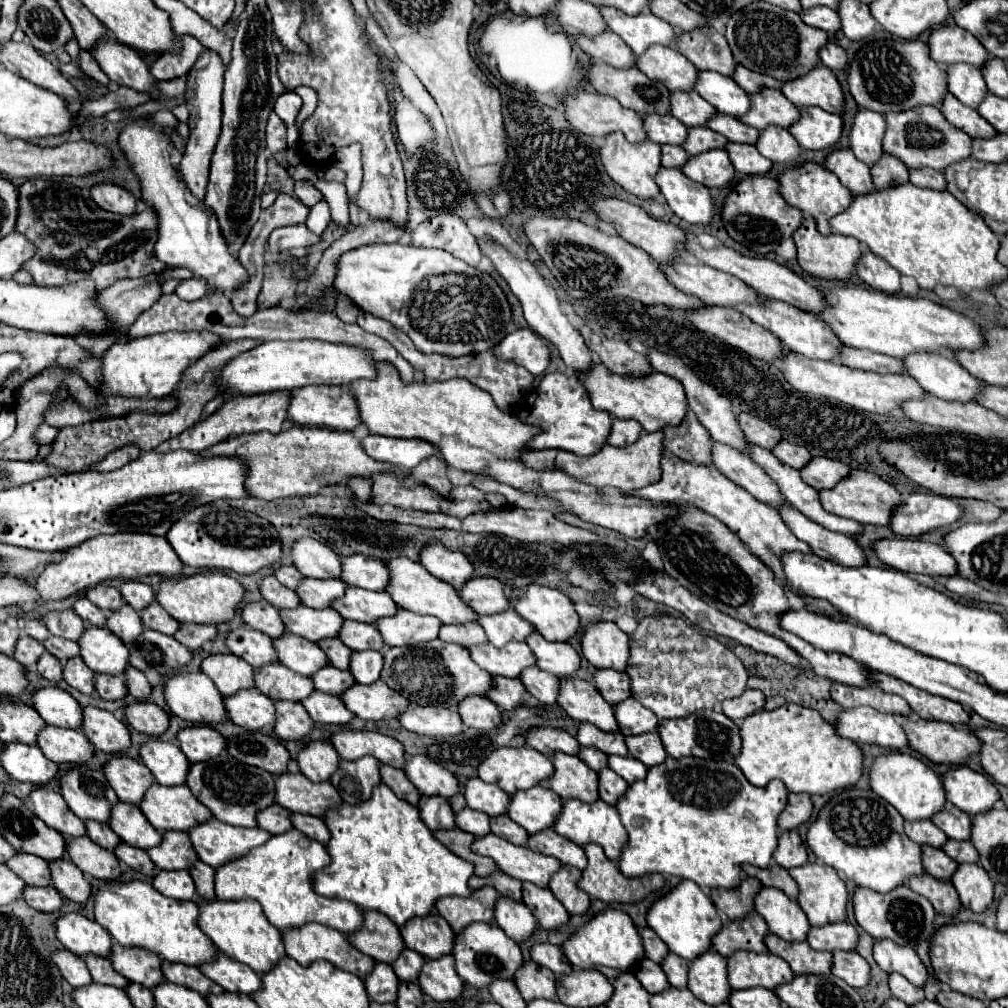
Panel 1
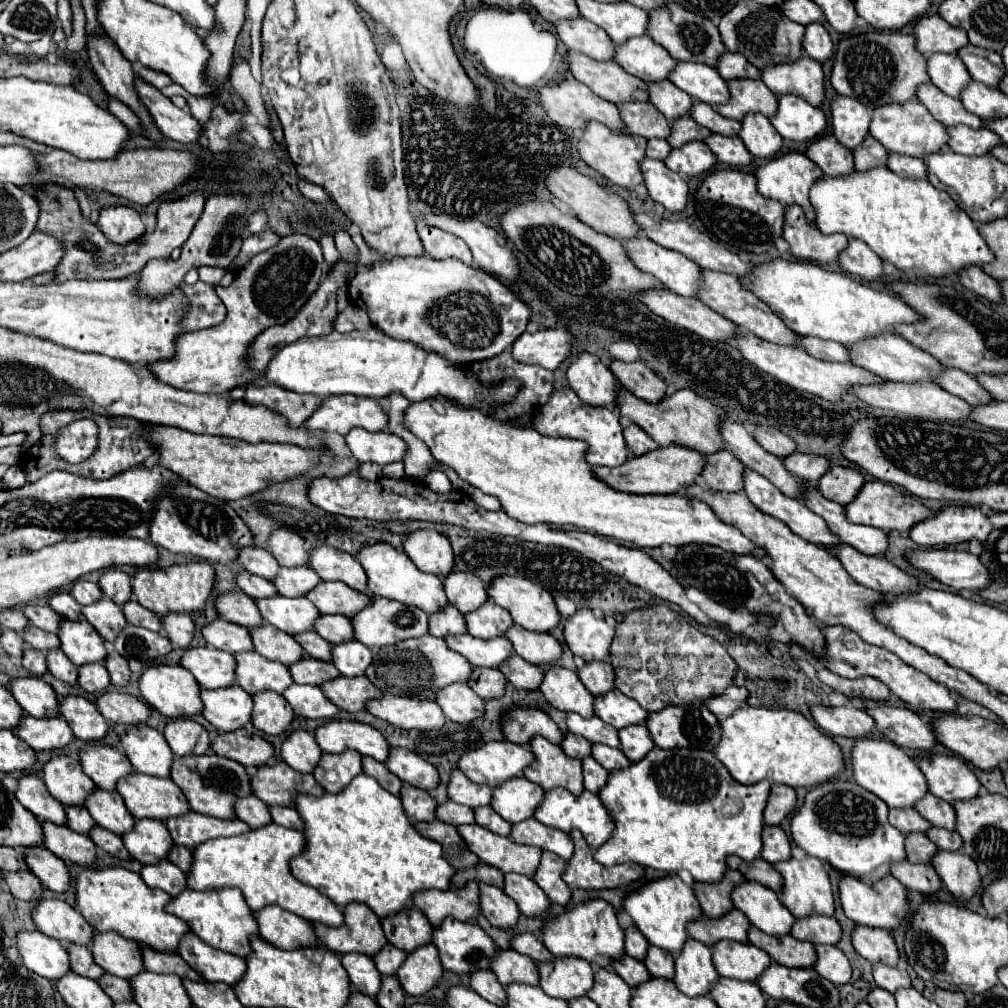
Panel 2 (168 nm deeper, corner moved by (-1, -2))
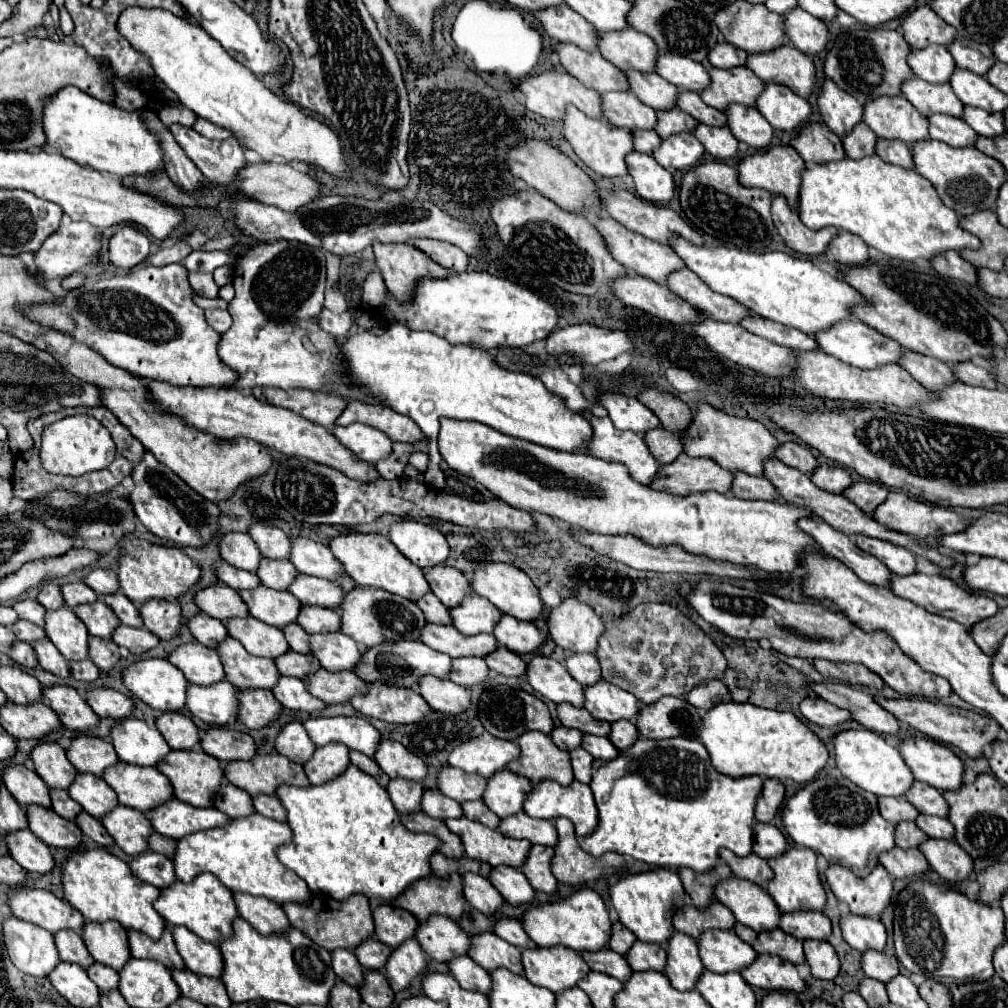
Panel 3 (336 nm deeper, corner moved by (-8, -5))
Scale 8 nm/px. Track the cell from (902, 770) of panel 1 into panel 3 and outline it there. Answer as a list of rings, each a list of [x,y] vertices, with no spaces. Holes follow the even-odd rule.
[[[845,729],[845,731],[835,733],[833,755],[835,755],[835,765],[841,771],[841,775],[873,795],[903,797],[905,791],[913,783],[913,773],[907,769],[899,751],[887,745],[879,733],[873,733],[869,729]]]

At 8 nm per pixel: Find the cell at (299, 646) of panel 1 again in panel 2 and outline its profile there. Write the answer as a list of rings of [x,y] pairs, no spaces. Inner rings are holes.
[[[262,624],[258,628],[252,628],[250,634],[256,652],[268,660],[276,660],[286,666],[292,666],[306,658],[304,650],[300,648],[300,644],[296,644],[294,636],[288,636],[286,632],[272,628],[272,624]]]

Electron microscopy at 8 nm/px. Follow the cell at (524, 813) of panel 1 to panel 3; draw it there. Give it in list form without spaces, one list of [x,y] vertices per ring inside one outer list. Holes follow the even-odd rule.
[[[507,769],[499,771],[487,779],[487,791],[483,793],[483,803],[499,817],[509,817],[523,809],[525,795],[531,793],[531,781],[519,777]]]

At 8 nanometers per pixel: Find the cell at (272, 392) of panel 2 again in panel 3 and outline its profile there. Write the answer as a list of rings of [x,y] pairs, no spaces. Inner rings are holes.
[[[267,387],[263,389],[263,395],[271,405],[291,409],[293,413],[323,425],[323,427],[333,427],[337,417],[343,413],[347,407],[347,399],[335,395],[335,393],[315,393],[309,389],[273,389]]]

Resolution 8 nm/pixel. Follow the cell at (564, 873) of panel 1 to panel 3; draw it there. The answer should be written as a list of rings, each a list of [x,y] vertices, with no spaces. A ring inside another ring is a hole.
[[[531,845],[531,851],[527,855],[527,863],[523,863],[521,873],[529,879],[529,883],[535,891],[555,893],[557,879],[553,877],[551,867],[549,867],[551,859],[553,859],[553,847]]]

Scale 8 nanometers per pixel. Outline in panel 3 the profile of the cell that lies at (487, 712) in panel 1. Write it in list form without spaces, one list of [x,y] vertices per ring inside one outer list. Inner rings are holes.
[[[425,675],[423,679],[419,679],[419,695],[431,709],[449,715],[465,711],[471,703],[471,695],[465,687],[459,687],[449,679],[435,679],[433,675]]]

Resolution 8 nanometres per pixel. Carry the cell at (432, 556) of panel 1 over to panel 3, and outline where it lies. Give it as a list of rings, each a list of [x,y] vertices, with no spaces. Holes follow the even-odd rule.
[[[411,519],[393,523],[389,529],[389,541],[421,569],[445,563],[449,555],[449,545],[443,533]]]

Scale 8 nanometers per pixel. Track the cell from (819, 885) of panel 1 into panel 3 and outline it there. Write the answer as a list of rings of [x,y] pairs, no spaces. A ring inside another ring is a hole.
[[[791,847],[779,857],[767,859],[769,867],[773,869],[773,879],[767,883],[767,893],[779,907],[779,911],[791,913],[799,909],[811,909],[811,911],[823,911],[825,907],[825,889],[819,881],[817,865],[815,865],[815,851],[805,847]]]

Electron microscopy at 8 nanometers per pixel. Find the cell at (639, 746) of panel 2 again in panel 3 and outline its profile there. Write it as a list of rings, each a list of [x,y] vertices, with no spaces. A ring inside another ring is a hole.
[[[619,719],[615,723],[611,723],[611,735],[609,735],[609,741],[619,749],[627,749],[635,739],[637,739],[637,727],[635,723],[627,721],[627,719]]]

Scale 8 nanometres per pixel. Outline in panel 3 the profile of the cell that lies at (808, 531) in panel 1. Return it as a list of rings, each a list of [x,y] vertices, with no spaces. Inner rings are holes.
[[[923,573],[907,575],[907,577],[895,575],[893,583],[891,583],[891,591],[903,599],[913,601],[915,605],[925,607],[929,613],[943,615],[947,619],[953,619],[953,621],[965,625],[965,627],[973,627],[975,623],[989,619],[991,615],[995,615],[999,611],[997,603],[991,597],[977,593],[977,591],[967,591],[943,575],[923,575]]]

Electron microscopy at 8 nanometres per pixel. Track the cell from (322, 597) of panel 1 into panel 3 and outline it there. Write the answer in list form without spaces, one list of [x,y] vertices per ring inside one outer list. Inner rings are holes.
[[[263,557],[259,563],[259,571],[257,577],[261,581],[261,585],[271,587],[271,589],[287,589],[287,585],[297,577],[299,573],[295,571],[291,561],[285,559],[267,559]]]

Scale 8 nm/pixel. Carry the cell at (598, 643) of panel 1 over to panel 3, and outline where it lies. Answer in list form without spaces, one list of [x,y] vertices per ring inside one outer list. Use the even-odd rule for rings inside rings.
[[[567,597],[557,607],[551,607],[545,621],[551,639],[573,653],[595,653],[597,639],[605,629],[601,617],[575,597]]]

